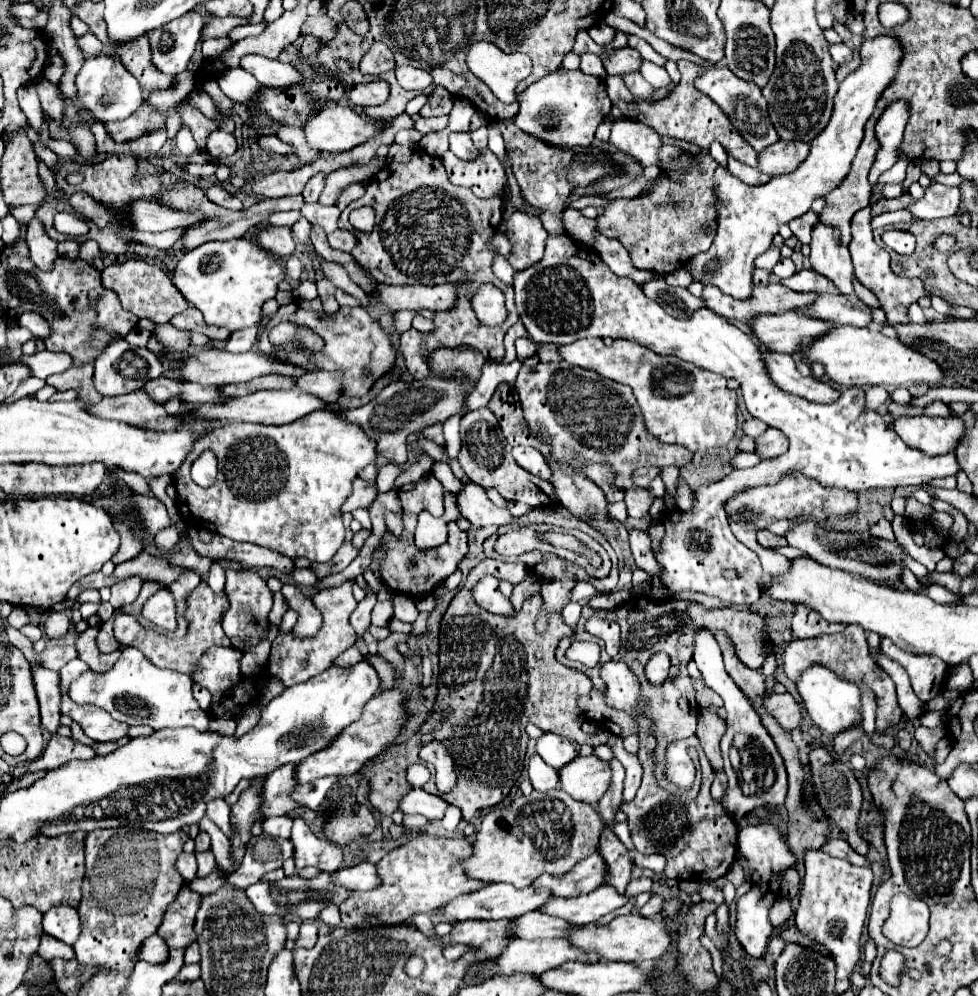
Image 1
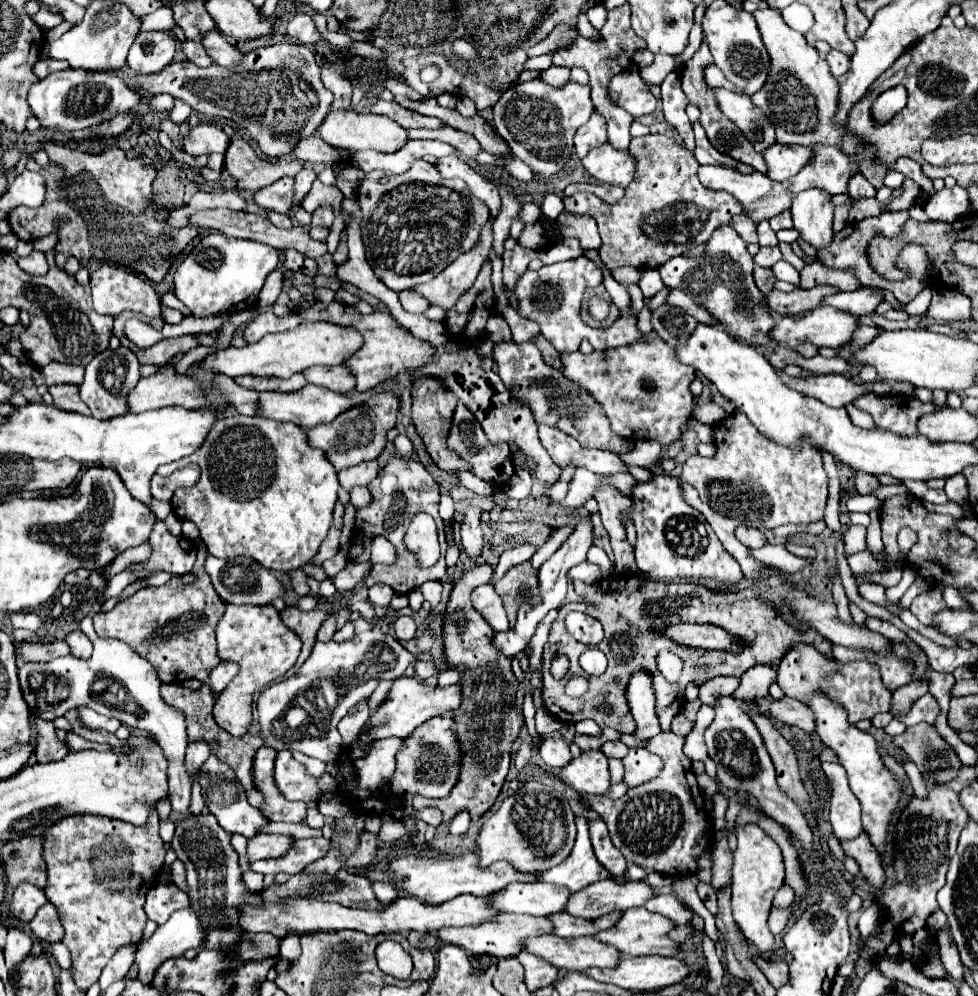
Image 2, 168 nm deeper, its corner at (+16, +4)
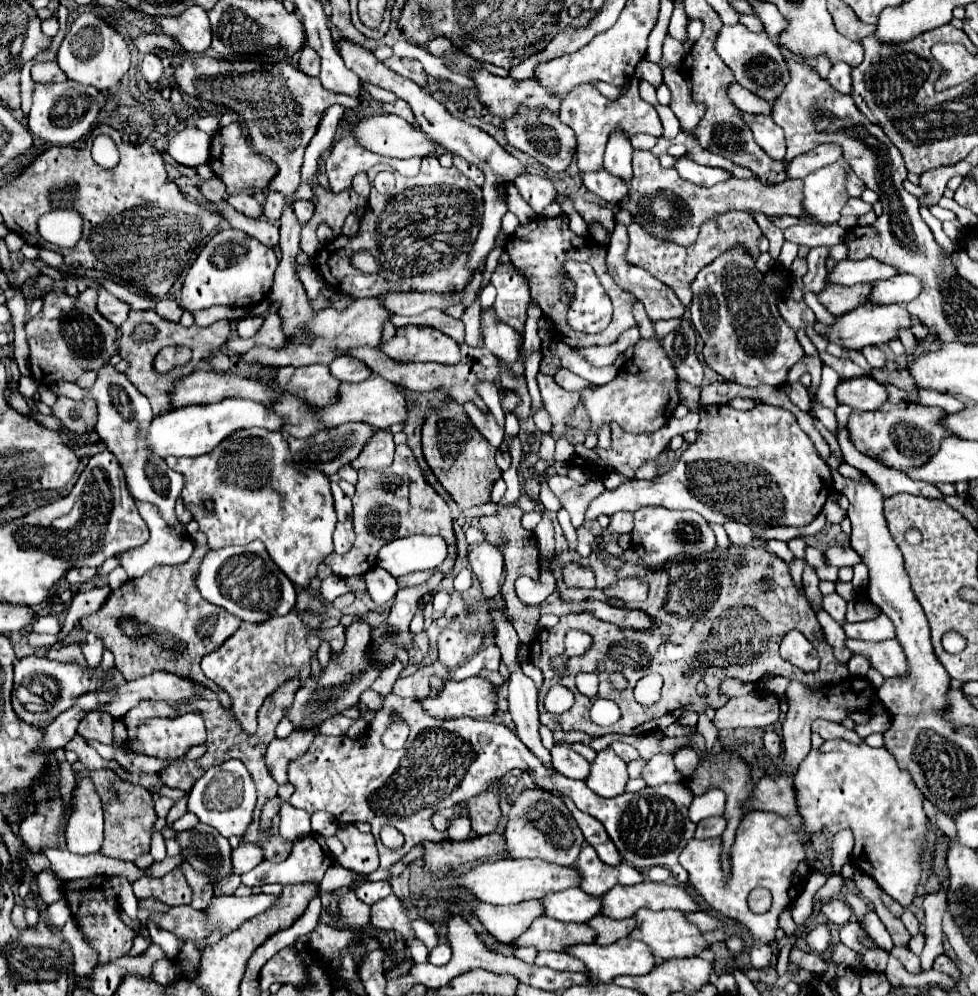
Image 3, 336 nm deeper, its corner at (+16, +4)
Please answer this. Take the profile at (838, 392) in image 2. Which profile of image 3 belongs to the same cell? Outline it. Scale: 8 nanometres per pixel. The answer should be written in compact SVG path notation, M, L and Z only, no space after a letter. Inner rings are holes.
M856 377L846 379L836 387L836 399L852 409L872 411L888 401L888 389L870 377Z

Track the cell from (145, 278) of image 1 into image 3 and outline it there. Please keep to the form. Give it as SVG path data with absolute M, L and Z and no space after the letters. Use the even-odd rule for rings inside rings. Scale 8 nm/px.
M98 289L100 297L98 297L98 311L102 313L102 317L106 317L110 323L114 323L116 327L120 327L130 311L130 305L122 303L120 299L116 299L114 295L110 295L106 289Z

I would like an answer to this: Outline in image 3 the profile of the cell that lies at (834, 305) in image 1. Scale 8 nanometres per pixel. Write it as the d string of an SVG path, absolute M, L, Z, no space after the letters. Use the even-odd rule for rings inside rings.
M896 275L892 279L876 283L870 297L872 303L882 303L882 305L910 303L920 295L920 291L922 291L920 279L916 279L914 275Z

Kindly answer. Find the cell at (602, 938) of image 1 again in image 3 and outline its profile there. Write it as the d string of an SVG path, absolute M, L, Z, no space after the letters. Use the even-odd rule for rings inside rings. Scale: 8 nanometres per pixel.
M640 909L636 913L636 929L632 931L630 937L644 941L652 949L652 953L664 961L674 959L674 957L694 957L710 947L710 943L702 937L702 931L694 923L690 923L682 911Z

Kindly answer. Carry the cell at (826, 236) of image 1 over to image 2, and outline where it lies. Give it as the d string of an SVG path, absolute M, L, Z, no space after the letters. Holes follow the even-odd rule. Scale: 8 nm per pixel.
M808 189L794 199L790 211L794 219L794 229L800 233L800 239L812 245L818 253L832 243L834 205L830 203L828 193Z

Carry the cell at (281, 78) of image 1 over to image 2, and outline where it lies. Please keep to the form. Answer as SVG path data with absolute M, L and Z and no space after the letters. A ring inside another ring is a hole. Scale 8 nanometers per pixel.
M218 31L208 33L208 35L204 37L204 43L202 43L202 45L204 45L206 53L208 53L218 65L222 65L222 67L232 69L232 67L236 67L236 65L242 63L244 53L242 53L236 45L228 43L226 37L220 35Z

